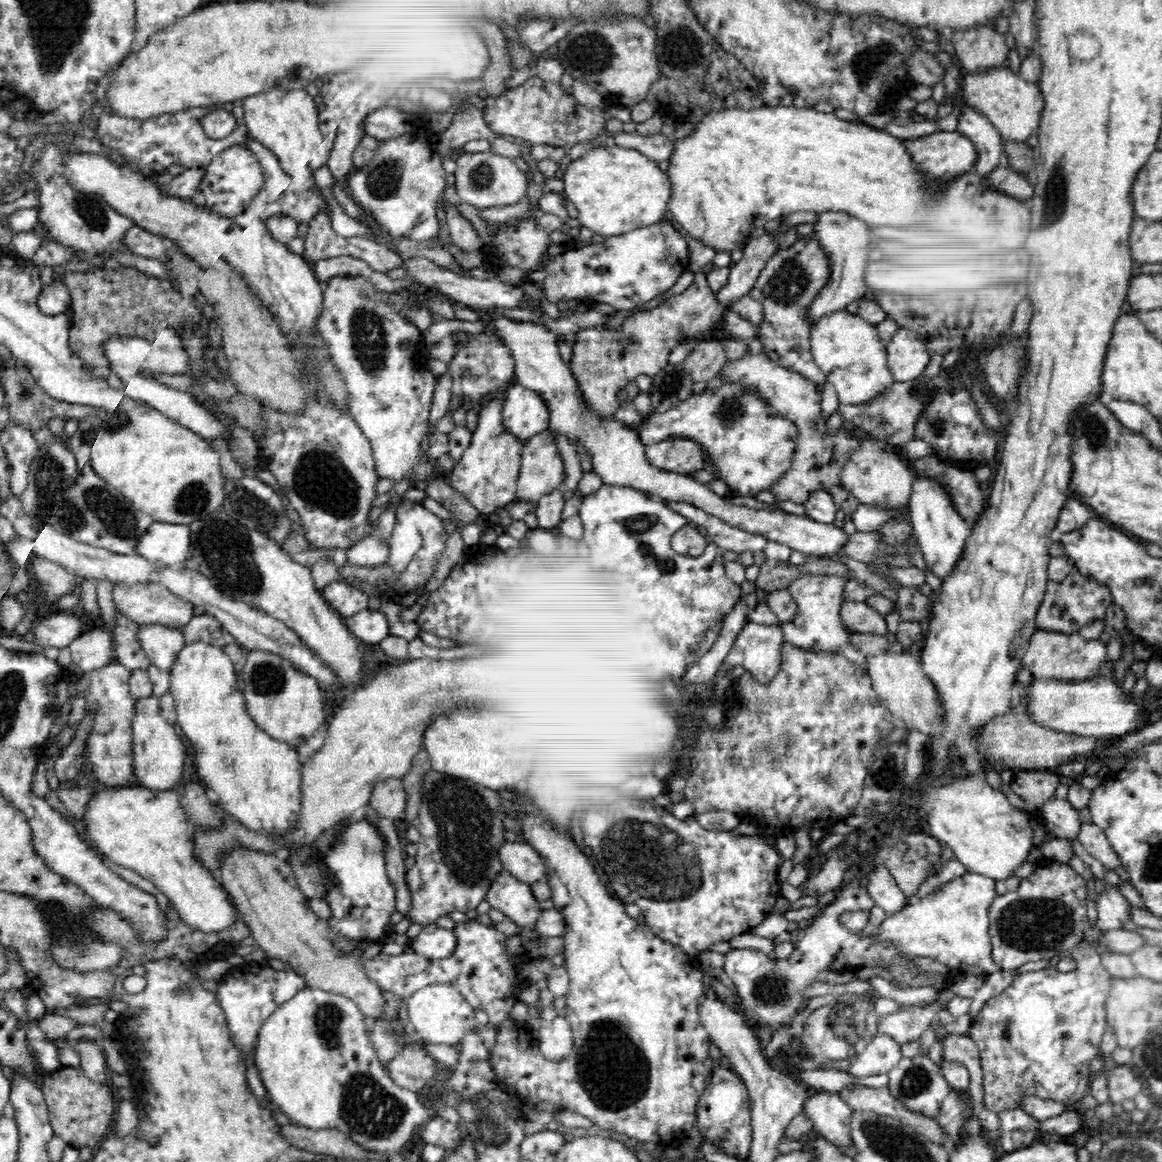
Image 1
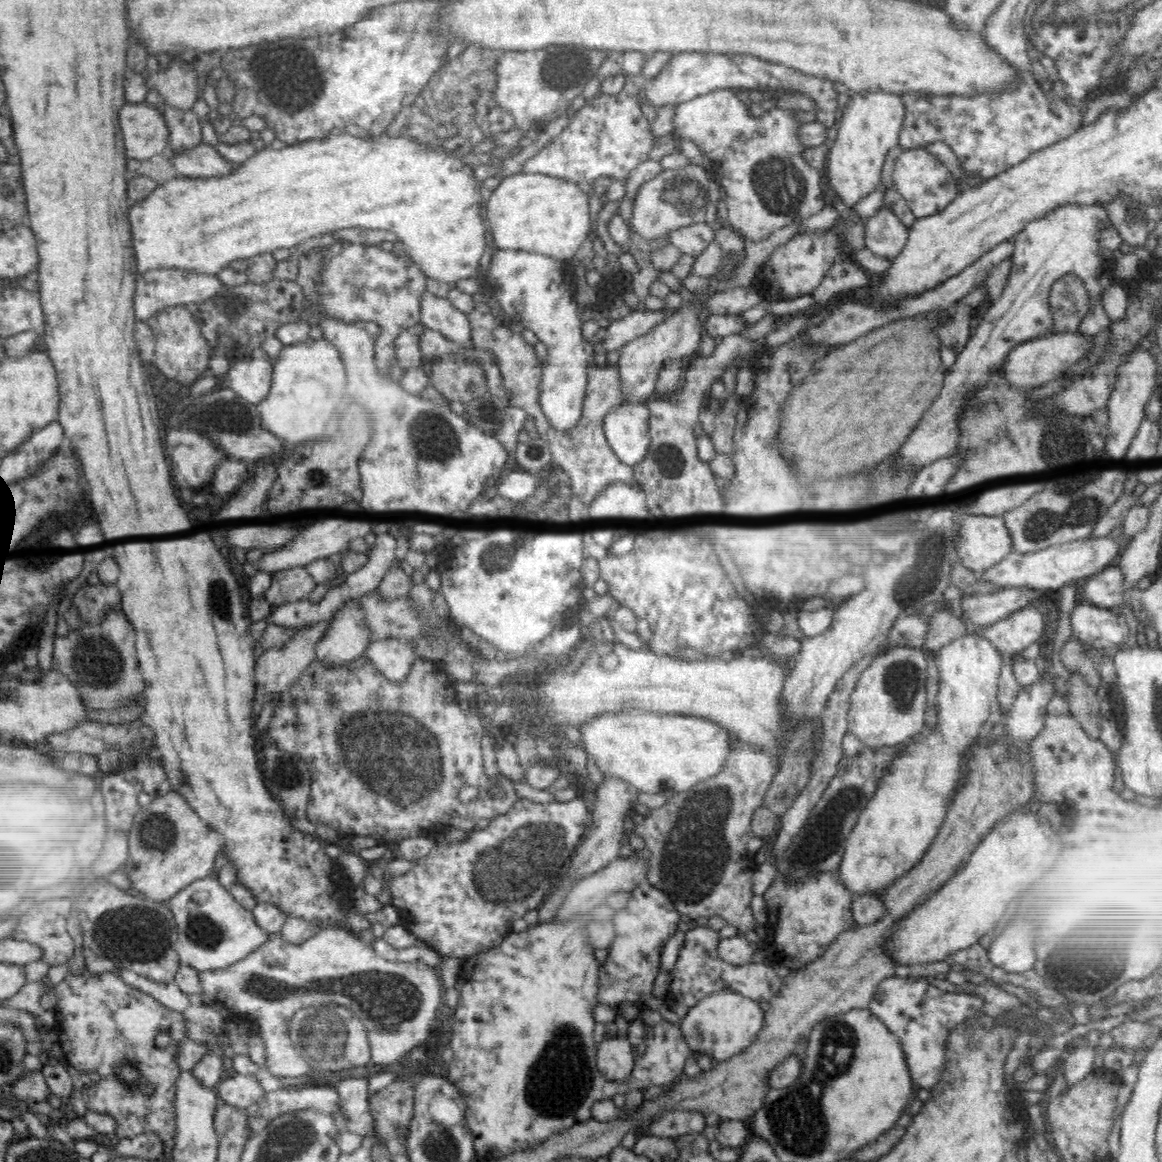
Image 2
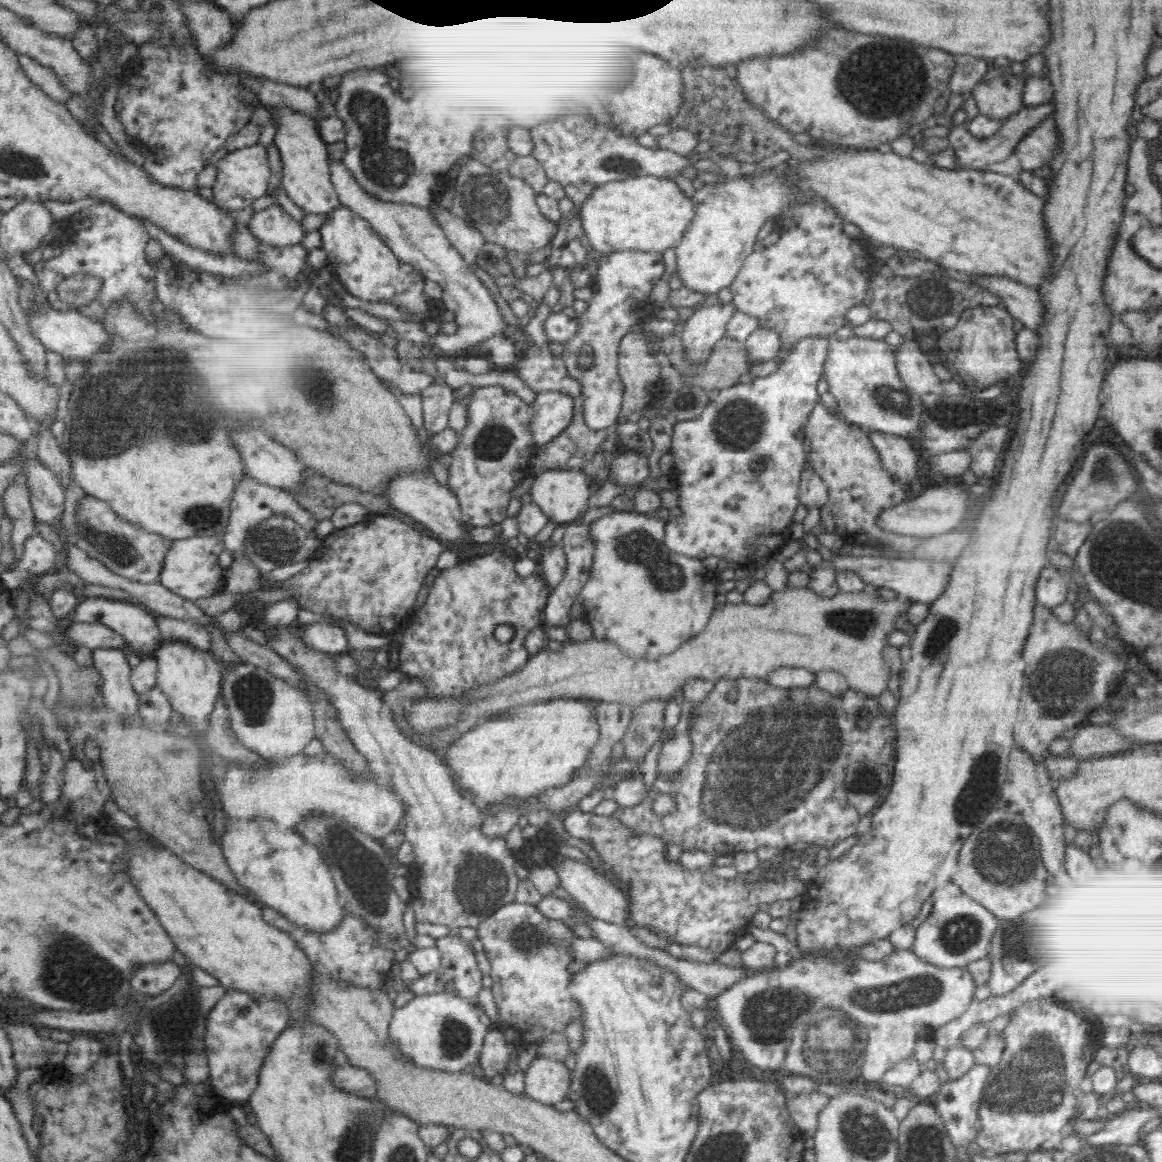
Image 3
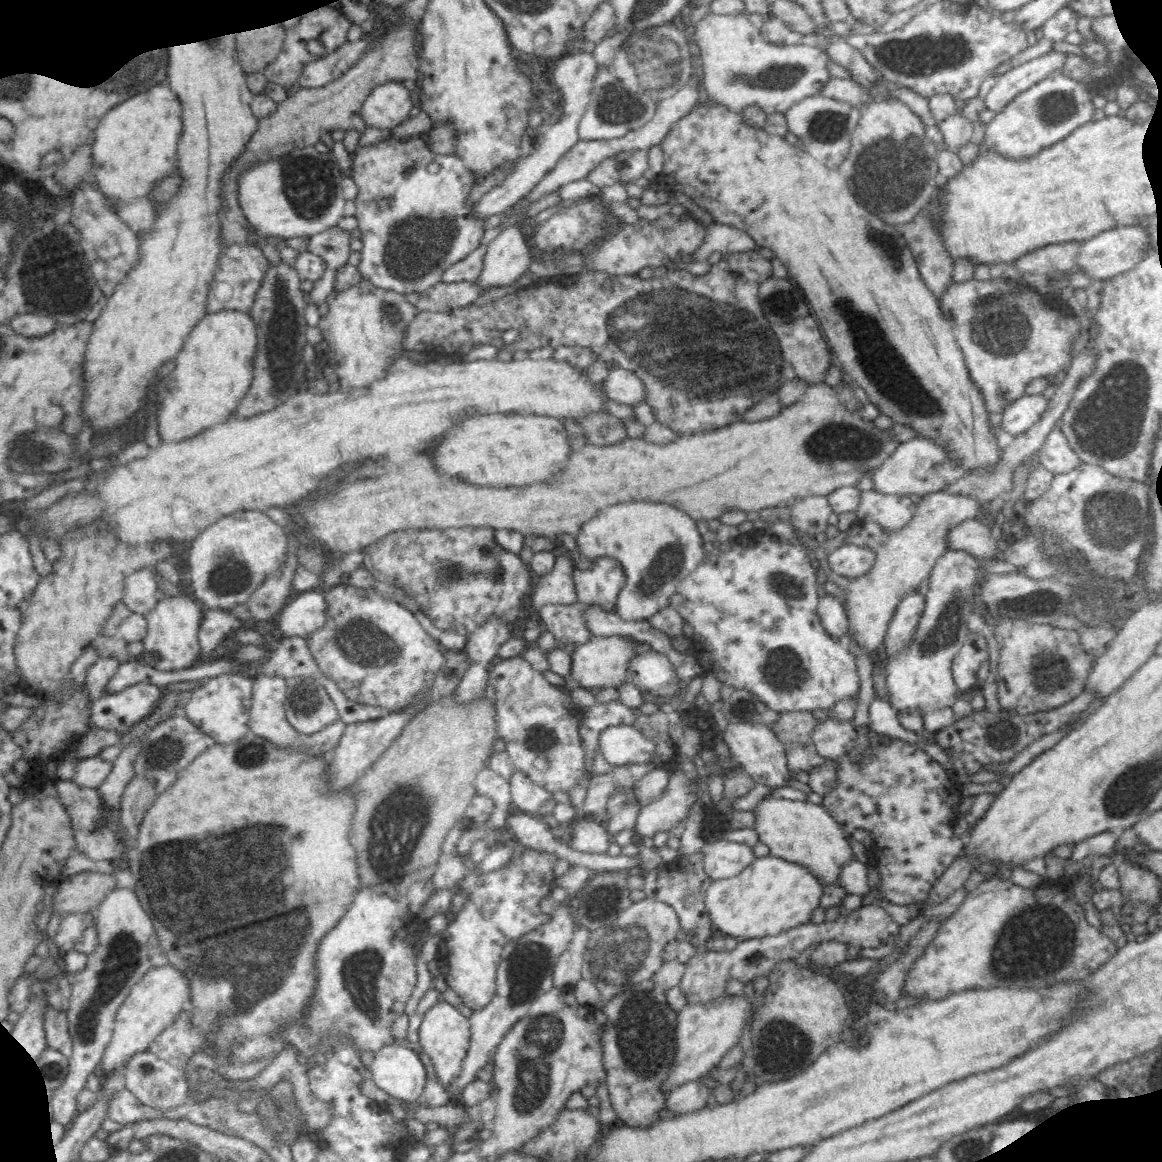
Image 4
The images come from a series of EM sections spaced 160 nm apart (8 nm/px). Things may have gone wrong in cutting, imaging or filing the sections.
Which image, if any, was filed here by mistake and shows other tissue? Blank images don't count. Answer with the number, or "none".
none

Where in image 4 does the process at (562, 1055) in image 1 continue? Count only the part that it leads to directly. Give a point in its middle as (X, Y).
(390, 103)

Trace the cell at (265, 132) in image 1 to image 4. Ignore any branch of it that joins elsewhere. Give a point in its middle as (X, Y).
(444, 1033)

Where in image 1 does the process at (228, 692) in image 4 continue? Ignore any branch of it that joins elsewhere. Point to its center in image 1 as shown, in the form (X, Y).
(167, 544)

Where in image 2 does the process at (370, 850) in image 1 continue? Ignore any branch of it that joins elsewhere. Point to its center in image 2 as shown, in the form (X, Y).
(804, 917)

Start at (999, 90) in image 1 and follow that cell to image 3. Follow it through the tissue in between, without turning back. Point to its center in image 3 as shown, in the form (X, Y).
(1040, 145)

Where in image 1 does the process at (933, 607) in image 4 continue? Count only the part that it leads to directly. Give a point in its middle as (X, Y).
(846, 348)

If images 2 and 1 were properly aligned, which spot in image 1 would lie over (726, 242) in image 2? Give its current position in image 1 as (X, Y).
(442, 226)

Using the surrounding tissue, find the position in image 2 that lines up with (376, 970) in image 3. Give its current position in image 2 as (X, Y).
(785, 966)

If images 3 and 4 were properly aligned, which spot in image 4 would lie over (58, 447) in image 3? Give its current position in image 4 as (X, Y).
(129, 877)

